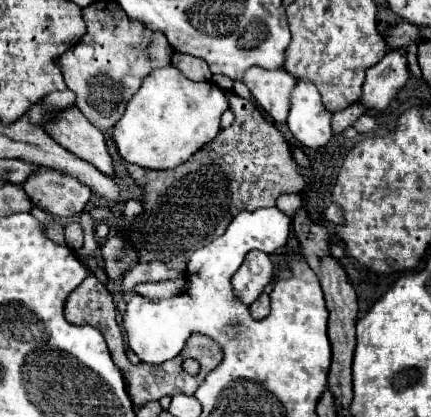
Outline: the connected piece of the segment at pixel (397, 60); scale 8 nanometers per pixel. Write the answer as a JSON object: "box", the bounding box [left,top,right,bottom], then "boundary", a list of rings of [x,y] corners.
{"box":[359,50,409,110],"boundary":[[[391,50],[385,54],[379,64],[367,70],[367,78],[363,82],[363,94],[359,104],[367,110],[383,110],[389,106],[399,88],[405,86],[409,78],[407,58],[403,50]]]}

